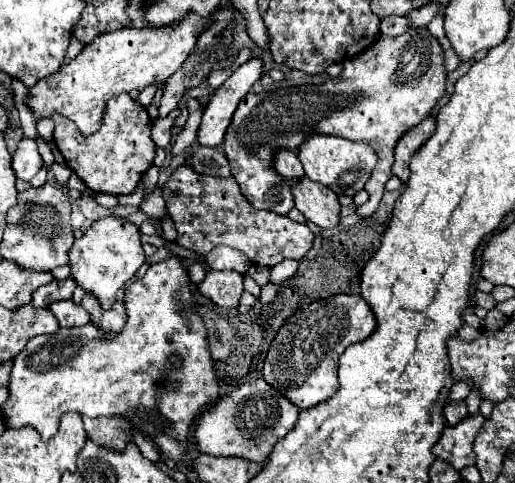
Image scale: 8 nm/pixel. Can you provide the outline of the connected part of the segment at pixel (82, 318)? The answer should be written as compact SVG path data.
M72 300L52 304L50 310L62 328L76 328L76 326L84 326L90 322L88 314L84 314L84 308L80 308L80 304L74 304Z

